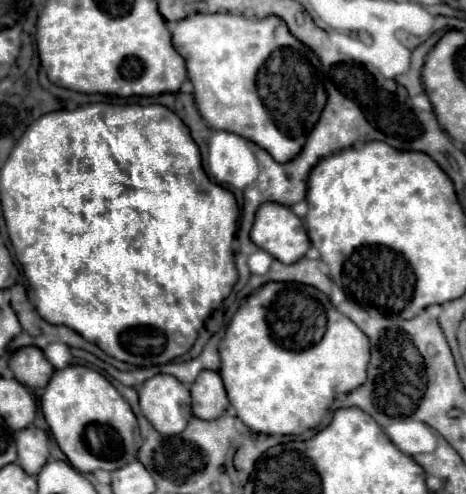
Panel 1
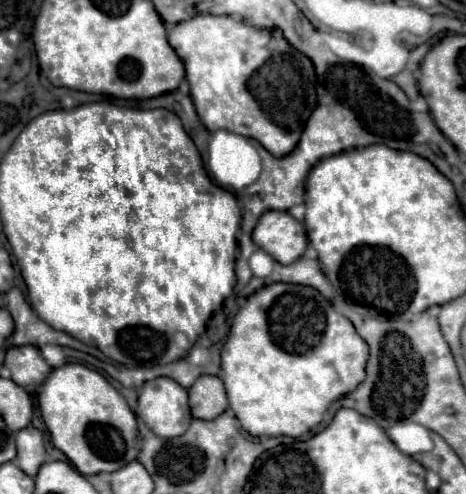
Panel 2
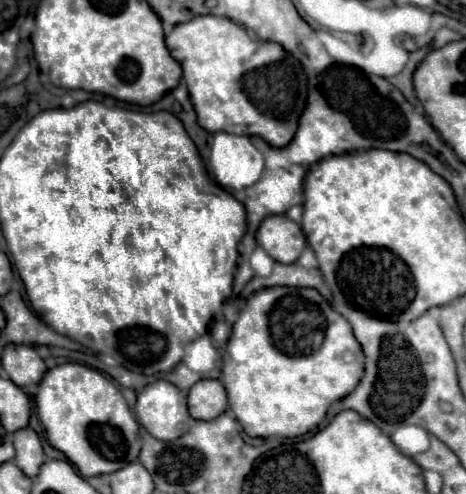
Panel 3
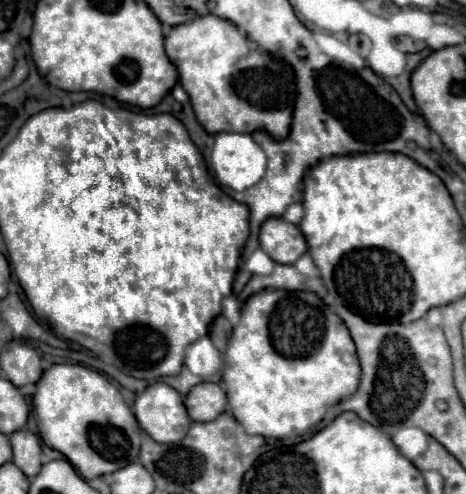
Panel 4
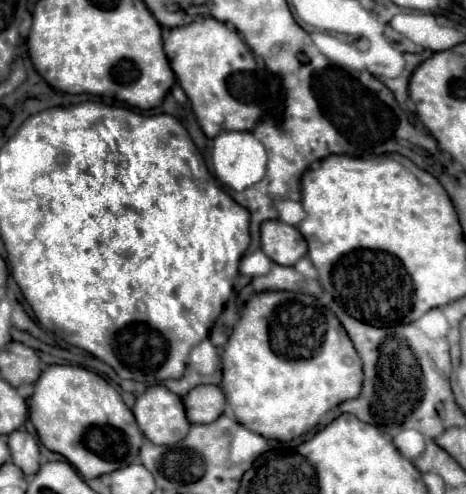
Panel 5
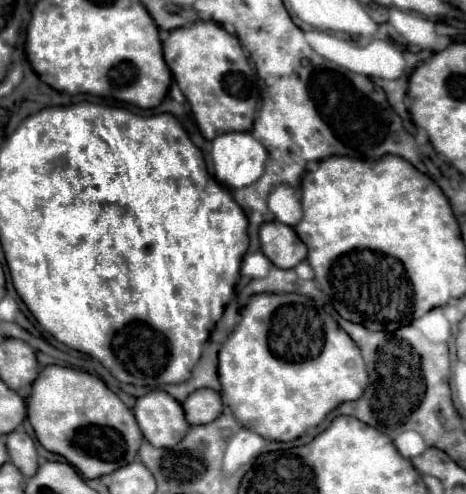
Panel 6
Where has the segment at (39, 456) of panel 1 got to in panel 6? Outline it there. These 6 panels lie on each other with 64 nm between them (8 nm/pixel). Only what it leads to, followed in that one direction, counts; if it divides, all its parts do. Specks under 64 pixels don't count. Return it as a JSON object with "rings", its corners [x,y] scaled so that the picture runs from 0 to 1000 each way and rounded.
{"rings":[[[52,866],[21,874],[13,883],[13,903],[26,939],[34,939],[56,968],[73,964],[82,951],[82,919],[77,919],[73,891],[52,874]]]}

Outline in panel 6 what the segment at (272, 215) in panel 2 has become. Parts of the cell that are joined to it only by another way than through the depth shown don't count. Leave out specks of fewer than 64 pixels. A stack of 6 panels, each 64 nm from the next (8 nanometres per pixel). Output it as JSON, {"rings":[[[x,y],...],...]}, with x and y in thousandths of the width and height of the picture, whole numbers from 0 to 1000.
{"rings":[[[571,449],[558,457],[562,510],[597,543],[631,543],[657,522],[657,494],[639,482],[627,457],[605,449]]]}

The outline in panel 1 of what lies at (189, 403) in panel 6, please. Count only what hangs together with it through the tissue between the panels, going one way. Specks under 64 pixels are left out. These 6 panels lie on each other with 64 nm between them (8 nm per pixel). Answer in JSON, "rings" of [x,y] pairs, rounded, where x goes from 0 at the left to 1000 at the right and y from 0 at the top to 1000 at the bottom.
{"rings":[[[433,749],[408,781],[408,794],[412,834],[433,850],[459,850],[489,826],[489,802],[476,765],[459,749]]]}

